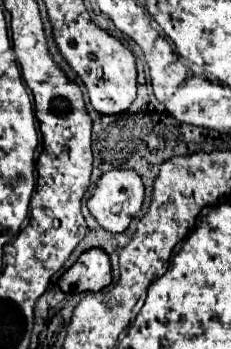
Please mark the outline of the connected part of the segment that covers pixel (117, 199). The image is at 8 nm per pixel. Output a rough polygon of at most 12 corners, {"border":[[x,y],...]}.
{"border":[[114,169],[98,179],[88,209],[102,229],[120,233],[140,213],[144,183]]}

